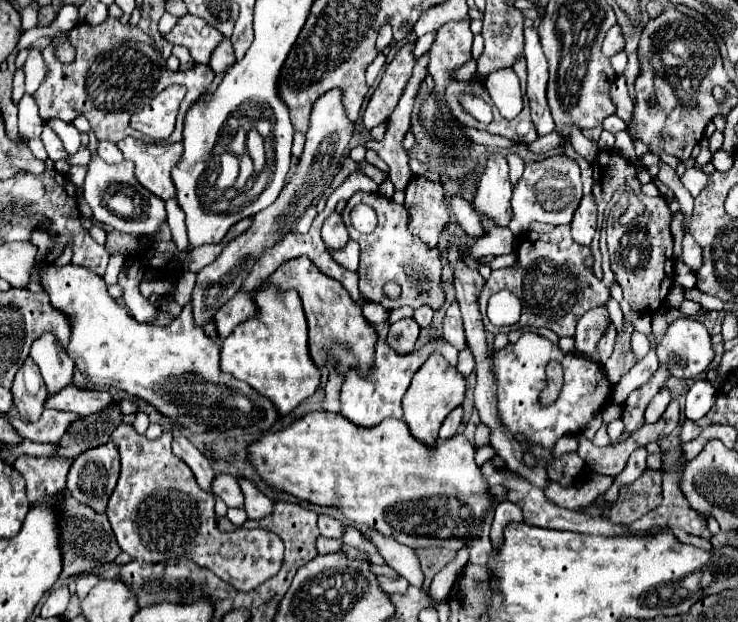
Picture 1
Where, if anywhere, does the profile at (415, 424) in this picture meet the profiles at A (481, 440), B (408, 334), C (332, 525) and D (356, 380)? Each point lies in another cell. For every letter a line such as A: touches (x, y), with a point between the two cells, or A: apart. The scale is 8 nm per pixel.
A: apart
B: apart
C: apart
D: touches (418, 369)

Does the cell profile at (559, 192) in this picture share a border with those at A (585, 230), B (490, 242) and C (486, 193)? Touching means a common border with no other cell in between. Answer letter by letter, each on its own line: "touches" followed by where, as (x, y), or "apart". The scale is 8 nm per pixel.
A: touches (576, 209)
B: touches (512, 232)
C: touches (511, 206)

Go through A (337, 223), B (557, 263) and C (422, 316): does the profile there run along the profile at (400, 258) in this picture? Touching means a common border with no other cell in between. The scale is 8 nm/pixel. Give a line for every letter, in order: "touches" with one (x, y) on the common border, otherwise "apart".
A: touches (346, 227)
B: apart
C: touches (425, 304)

